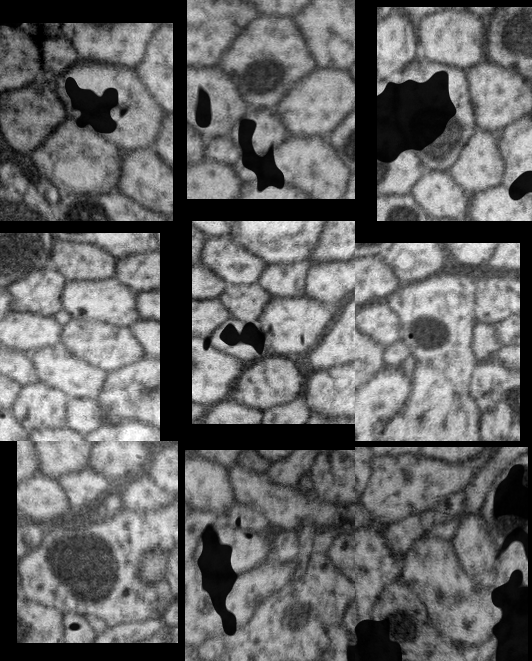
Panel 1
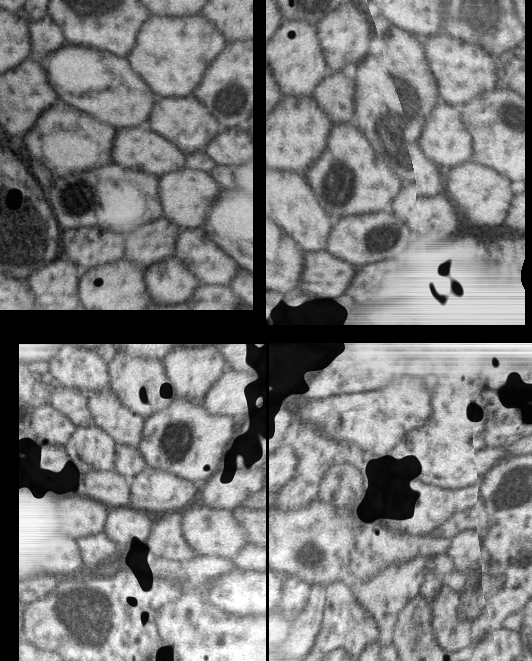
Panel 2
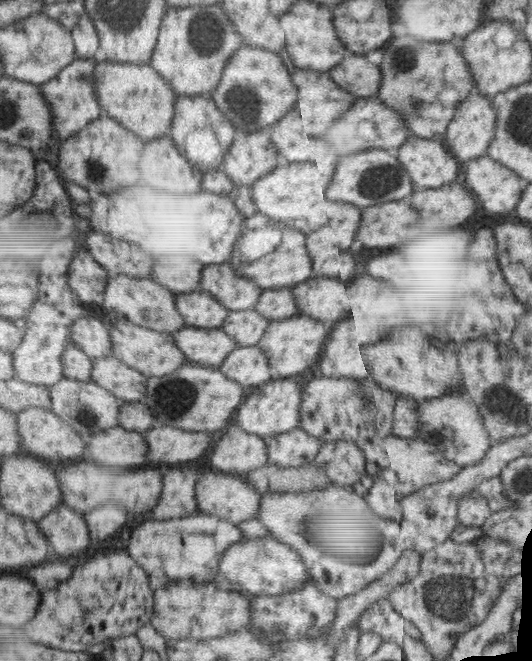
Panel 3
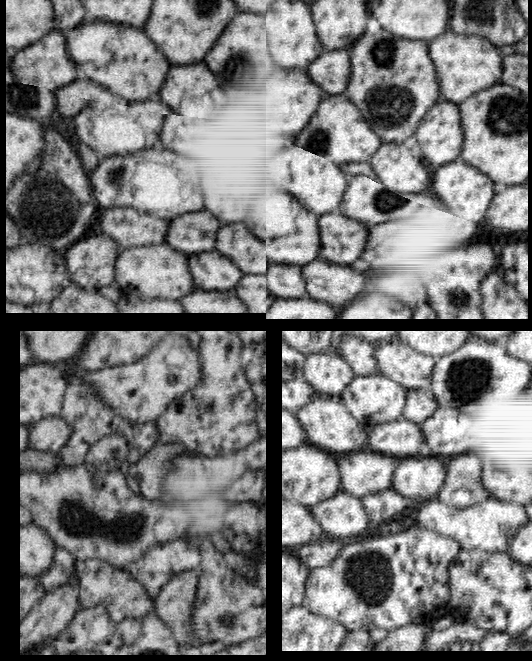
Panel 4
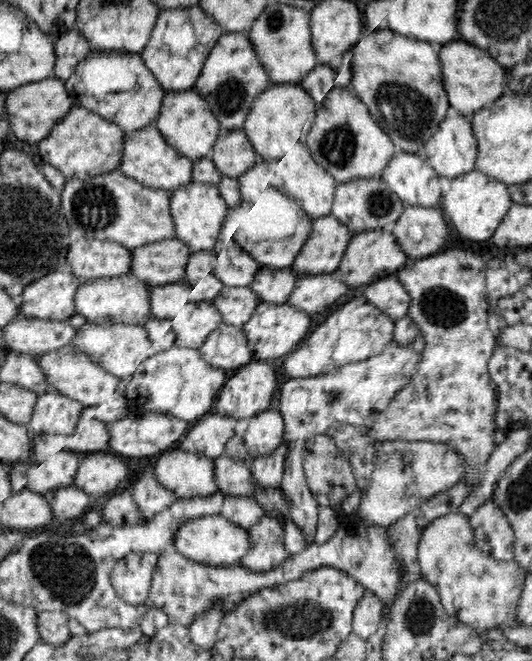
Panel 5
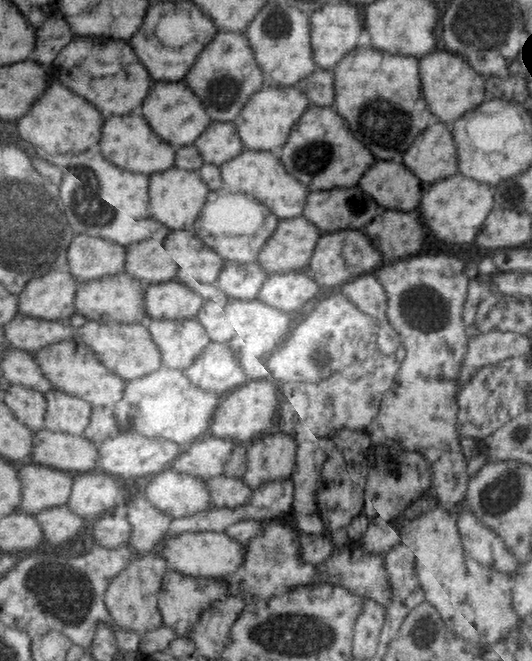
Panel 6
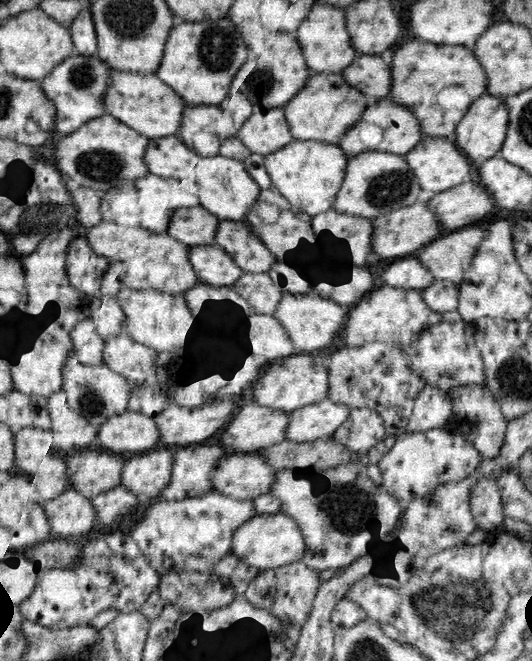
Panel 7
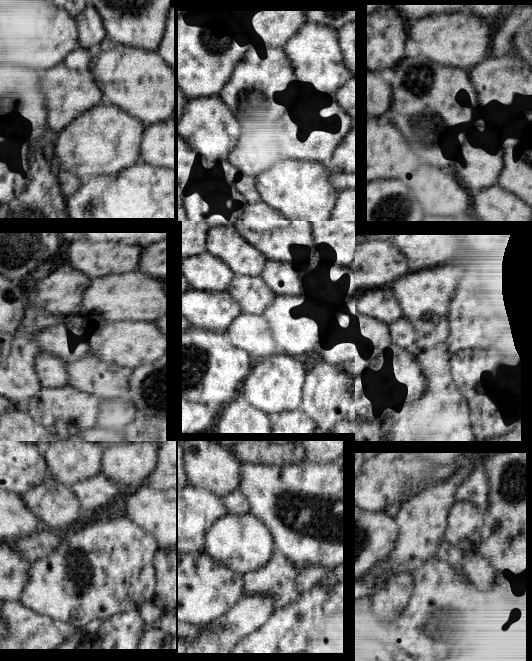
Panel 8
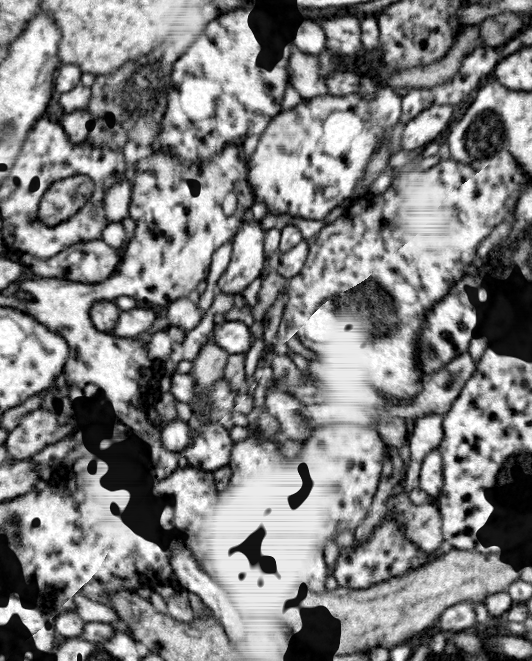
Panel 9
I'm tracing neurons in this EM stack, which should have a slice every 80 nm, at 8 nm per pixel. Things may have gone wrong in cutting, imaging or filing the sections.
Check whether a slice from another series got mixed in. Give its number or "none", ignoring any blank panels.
9

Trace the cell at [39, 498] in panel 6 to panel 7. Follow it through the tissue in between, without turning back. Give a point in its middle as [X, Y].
[93, 472]

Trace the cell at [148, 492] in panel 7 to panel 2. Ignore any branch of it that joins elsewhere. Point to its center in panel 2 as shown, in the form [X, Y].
[124, 526]

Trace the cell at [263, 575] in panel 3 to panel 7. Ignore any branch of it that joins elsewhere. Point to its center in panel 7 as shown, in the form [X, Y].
[270, 541]

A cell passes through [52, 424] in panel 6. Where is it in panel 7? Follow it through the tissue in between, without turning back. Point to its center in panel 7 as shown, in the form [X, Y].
[95, 394]

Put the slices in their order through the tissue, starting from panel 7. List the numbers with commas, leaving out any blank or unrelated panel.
7, 3, 8, 4, 2, 1, 5, 6

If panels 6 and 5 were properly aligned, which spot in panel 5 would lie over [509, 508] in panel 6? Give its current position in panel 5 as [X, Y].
[530, 505]

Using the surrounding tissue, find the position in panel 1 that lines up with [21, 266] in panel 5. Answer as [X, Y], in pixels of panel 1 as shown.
[2, 267]

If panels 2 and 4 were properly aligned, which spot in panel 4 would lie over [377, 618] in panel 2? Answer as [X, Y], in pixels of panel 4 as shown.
[140, 591]

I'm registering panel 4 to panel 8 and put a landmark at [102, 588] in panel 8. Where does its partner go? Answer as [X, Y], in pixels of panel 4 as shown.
[397, 594]

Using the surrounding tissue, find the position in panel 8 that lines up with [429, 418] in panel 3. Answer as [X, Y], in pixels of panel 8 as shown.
[418, 421]

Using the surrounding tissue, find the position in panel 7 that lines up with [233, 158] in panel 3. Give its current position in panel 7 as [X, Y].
[245, 132]

